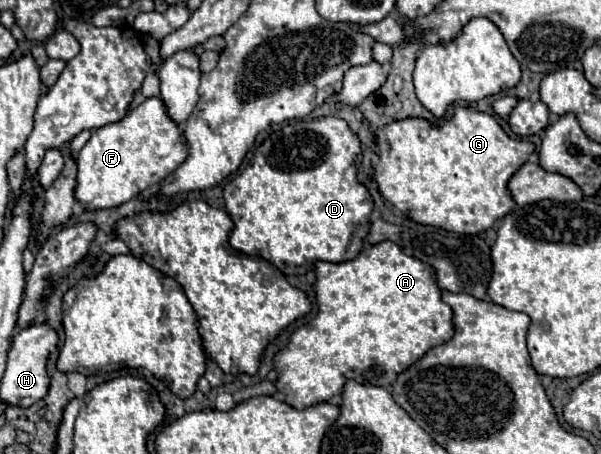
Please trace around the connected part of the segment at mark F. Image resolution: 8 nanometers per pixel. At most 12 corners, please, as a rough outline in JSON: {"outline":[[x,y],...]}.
{"outline":[[163,99],[93,131],[75,199],[119,207],[187,159]]}

